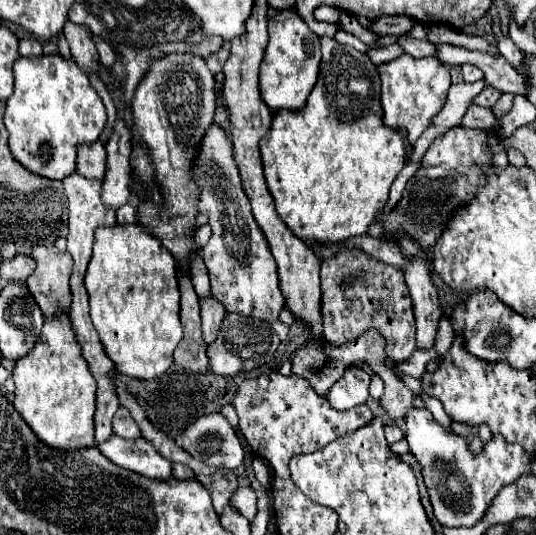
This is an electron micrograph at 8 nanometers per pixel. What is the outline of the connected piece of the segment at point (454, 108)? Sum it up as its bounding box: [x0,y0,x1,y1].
[411,80,485,162]

